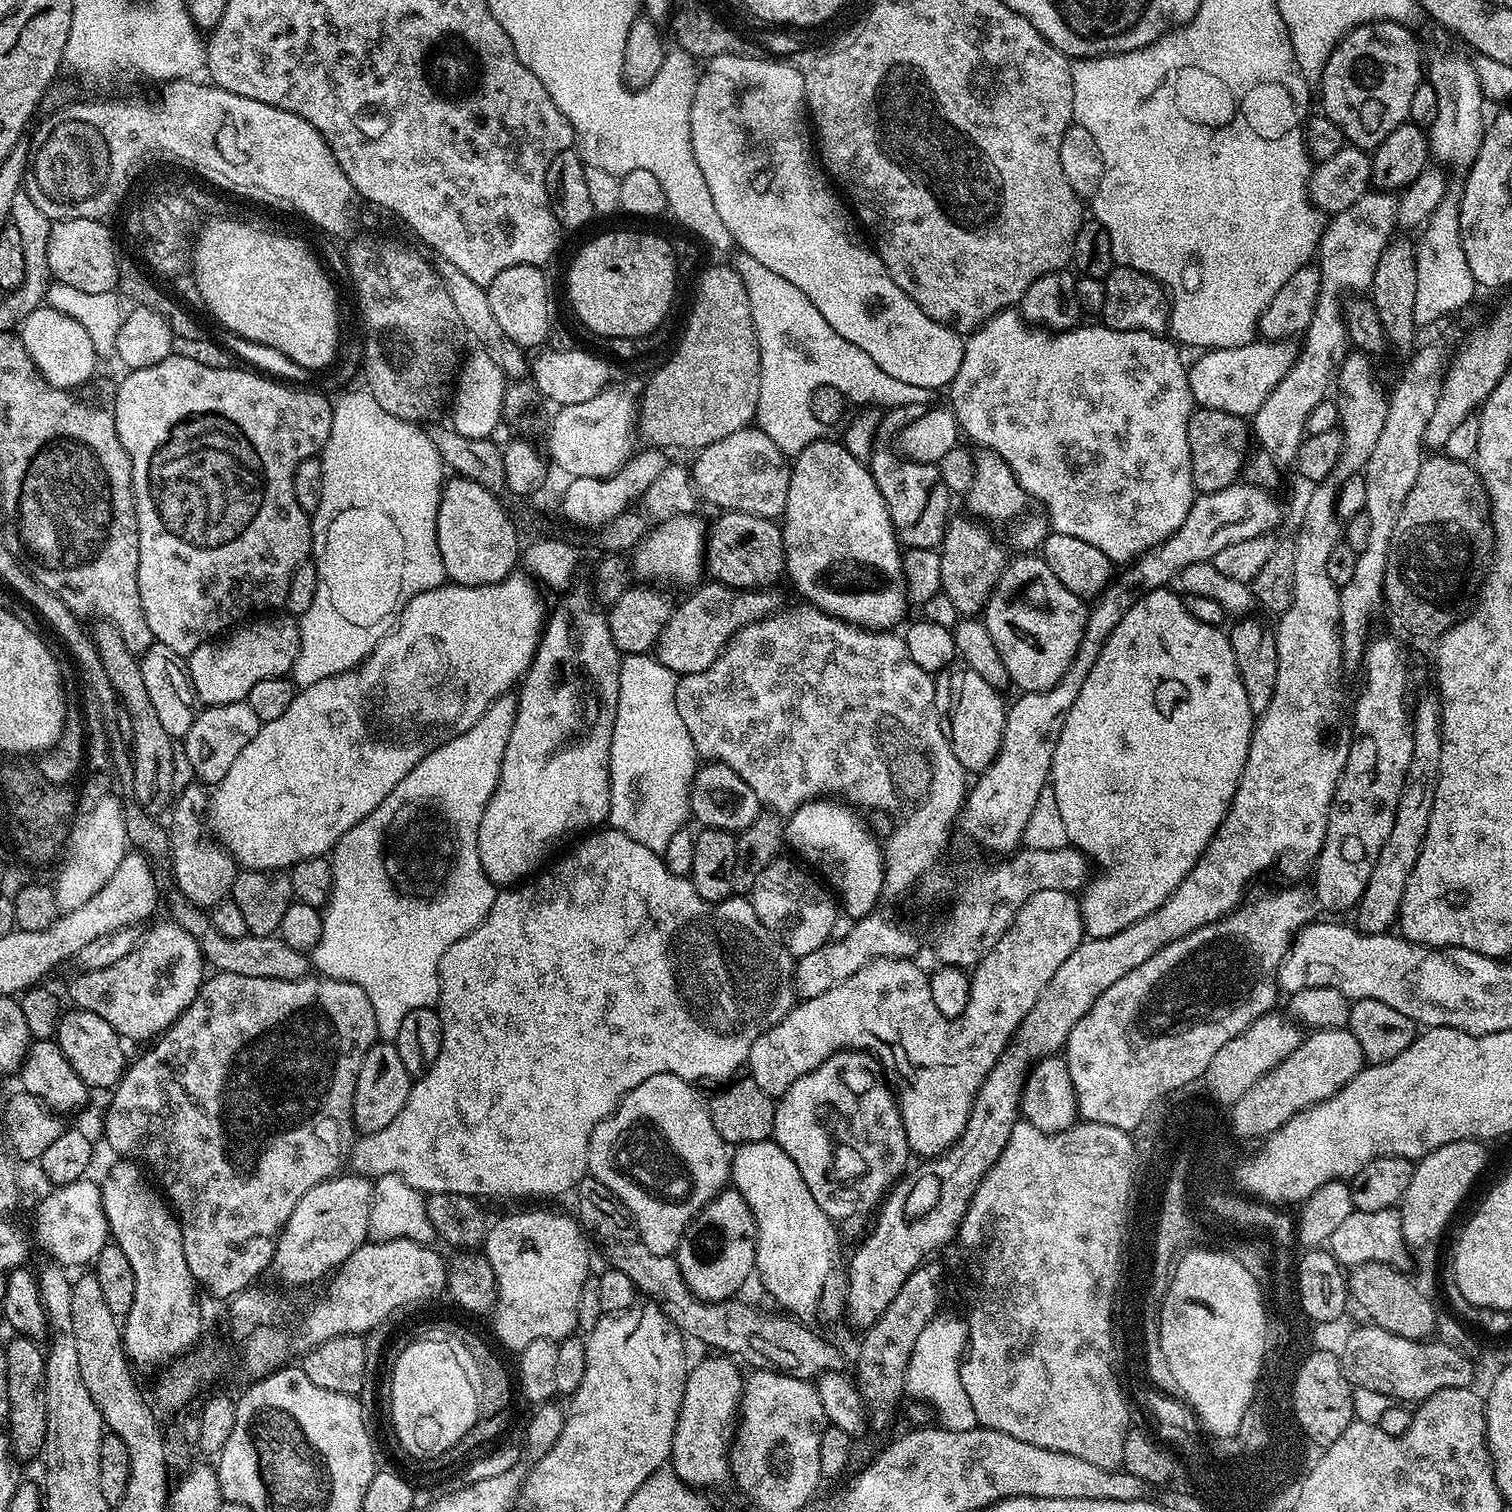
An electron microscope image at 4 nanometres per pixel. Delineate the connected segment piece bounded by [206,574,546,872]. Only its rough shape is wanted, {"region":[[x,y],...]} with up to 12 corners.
{"region":[[531,575],[410,598],[211,789],[241,869],[331,853],[523,681]]}

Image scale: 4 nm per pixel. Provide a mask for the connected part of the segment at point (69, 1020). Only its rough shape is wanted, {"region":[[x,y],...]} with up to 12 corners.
{"region":[[98,1014],[61,1015],[56,1045],[89,1089],[115,1089],[122,1037]]}

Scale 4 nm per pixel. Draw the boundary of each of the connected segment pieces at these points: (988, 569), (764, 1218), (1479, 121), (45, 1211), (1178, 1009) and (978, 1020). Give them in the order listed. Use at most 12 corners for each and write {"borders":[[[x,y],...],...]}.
{"borders":[[[971,515],[944,527],[942,591],[961,617],[988,604],[1010,556]],[[739,1145],[755,1271],[812,1322],[846,1300],[840,1238],[790,1154]],[[1444,52],[1426,80],[1438,94],[1427,129],[1444,166],[1475,160],[1486,97],[1475,63]],[[100,1184],[53,1187],[36,1240],[61,1266],[91,1265],[109,1243]],[[1264,892],[1162,946],[1070,1030],[1087,1123],[1131,1133],[1277,1007],[1310,920]],[[1038,890],[948,1020],[929,973],[878,958],[750,1046],[779,1098],[845,1050],[904,1079],[920,1158],[966,1130],[986,1074],[1085,939]]]}

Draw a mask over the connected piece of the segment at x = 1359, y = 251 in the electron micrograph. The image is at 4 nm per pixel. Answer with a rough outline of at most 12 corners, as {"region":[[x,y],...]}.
{"region":[[1369,190],[1323,225],[1321,294],[1292,368],[1254,415],[1295,454],[1349,347],[1340,292],[1371,289],[1397,197]]}

